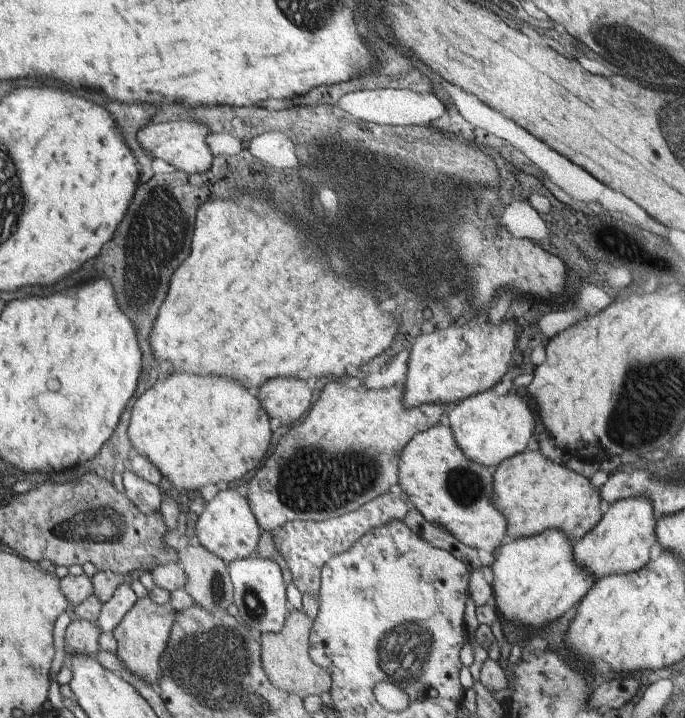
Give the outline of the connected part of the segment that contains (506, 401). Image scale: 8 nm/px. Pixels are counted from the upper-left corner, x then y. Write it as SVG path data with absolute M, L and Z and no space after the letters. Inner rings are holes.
M490 389L448 408L444 422L451 428L457 448L467 459L492 468L526 450L534 432L532 410L528 402L516 394L498 396L494 389Z

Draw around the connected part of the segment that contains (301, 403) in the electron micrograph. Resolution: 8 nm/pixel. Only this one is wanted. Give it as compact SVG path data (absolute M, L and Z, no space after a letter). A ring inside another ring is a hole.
M275 378L266 381L256 392L257 399L261 407L266 410L266 414L272 420L278 418L280 424L292 426L298 418L302 418L312 402L312 390L308 387L306 381L300 379Z

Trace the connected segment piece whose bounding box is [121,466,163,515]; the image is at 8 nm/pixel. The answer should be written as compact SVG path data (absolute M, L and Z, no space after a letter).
M127 466L122 467L121 471L125 492L135 508L146 515L160 511L163 493L159 486L138 478Z

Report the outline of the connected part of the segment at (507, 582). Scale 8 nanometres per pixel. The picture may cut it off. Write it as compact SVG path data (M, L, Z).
M549 530L502 544L491 565L494 574L492 599L499 609L499 620L541 631L558 622L567 610L576 606L592 588L594 580L574 564L572 549L572 543L562 533Z

